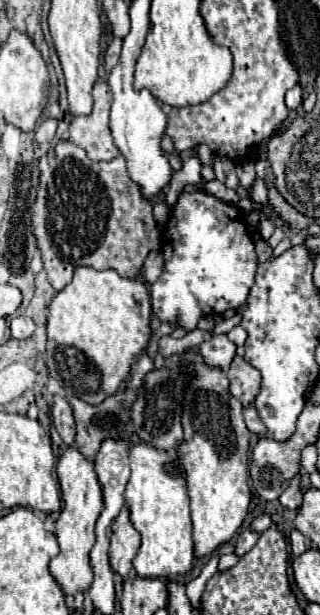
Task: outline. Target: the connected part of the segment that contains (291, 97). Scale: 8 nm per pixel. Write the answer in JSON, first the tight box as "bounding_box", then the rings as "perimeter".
{"bounding_box":[285,84,302,110],"perimeter":[[[299,84],[290,88],[285,94],[285,104],[290,110],[296,110],[300,104],[302,104],[302,89]]]}

